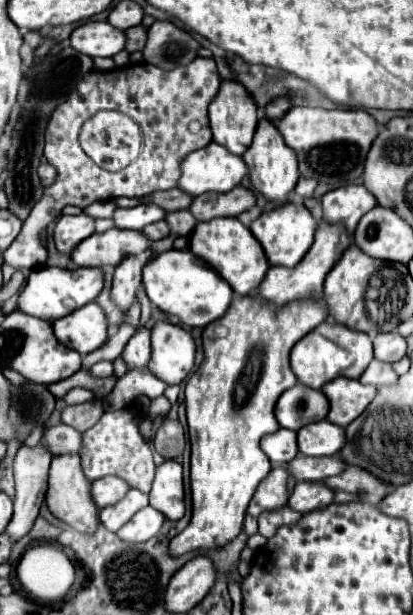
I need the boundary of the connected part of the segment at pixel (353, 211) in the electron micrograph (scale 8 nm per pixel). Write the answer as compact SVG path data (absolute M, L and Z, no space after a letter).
M345 185L325 193L321 205L325 223L343 225L353 235L359 219L377 205L377 199L363 185Z

